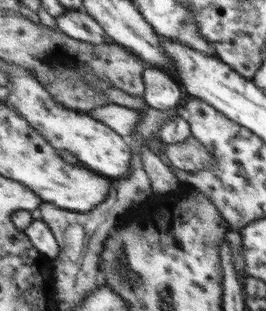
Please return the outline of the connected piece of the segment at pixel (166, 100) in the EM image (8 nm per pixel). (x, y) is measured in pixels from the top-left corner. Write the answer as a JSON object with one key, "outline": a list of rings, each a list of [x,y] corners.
{"outline":[[[148,66],[143,70],[142,77],[145,83],[145,89],[142,92],[145,108],[165,110],[185,100],[181,86],[166,71]]]}

